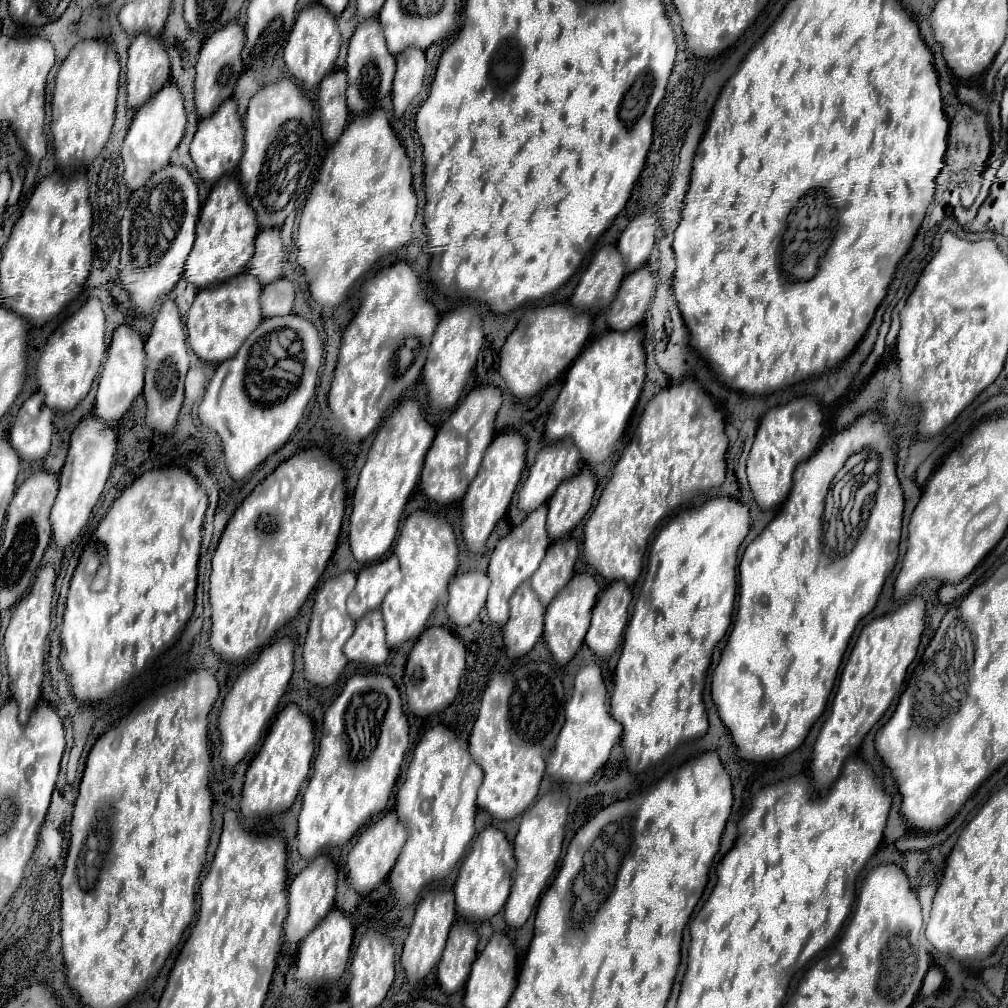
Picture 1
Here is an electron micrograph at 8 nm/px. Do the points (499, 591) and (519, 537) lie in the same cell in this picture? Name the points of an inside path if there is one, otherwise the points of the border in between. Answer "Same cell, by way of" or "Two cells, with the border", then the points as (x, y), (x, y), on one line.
Same cell, by way of (498, 585), (496, 570), (506, 546)

